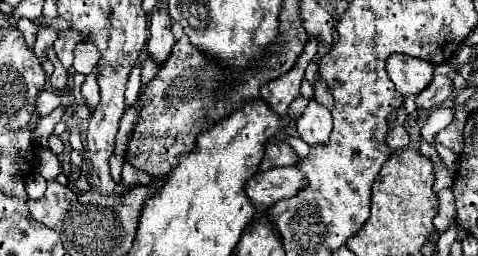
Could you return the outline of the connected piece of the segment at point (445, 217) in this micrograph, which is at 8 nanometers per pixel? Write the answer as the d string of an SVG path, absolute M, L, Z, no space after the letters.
M443 189L437 193L439 197L439 213L433 221L433 225L439 231L445 231L453 221L455 221L455 201L453 201L453 189Z

